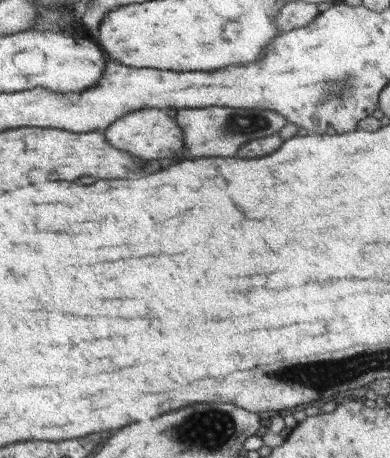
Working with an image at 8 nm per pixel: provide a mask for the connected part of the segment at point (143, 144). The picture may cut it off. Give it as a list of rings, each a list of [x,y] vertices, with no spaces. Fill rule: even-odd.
[[[142,109],[128,113],[108,126],[104,132],[106,140],[114,148],[123,150],[142,162],[160,160],[163,168],[166,168],[182,160],[183,149],[183,130],[170,115],[167,110],[162,109]]]

